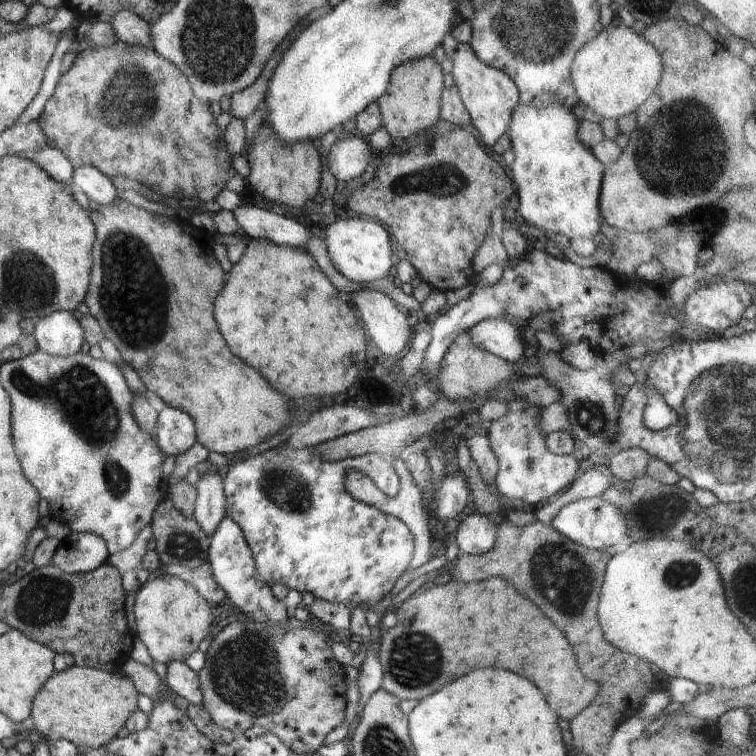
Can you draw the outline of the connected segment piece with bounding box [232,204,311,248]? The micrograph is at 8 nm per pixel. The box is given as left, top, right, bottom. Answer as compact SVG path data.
M238 205L233 211L237 225L250 238L264 239L279 245L306 248L309 230L293 219L267 209L251 205Z

